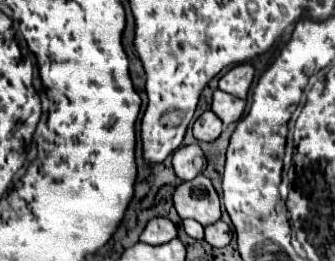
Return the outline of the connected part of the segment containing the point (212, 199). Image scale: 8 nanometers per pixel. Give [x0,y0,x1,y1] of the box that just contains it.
[173,176,221,226]

